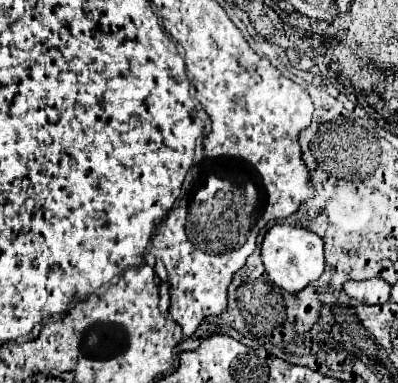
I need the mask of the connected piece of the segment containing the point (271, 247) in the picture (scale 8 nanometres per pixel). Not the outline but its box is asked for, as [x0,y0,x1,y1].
[262,225,324,293]

